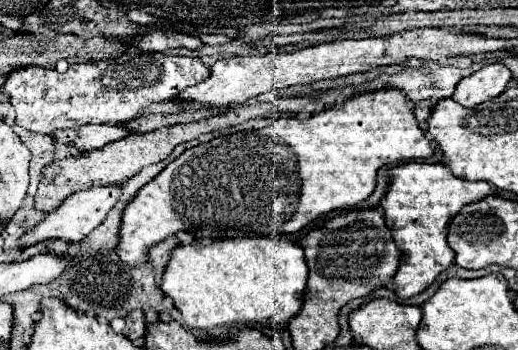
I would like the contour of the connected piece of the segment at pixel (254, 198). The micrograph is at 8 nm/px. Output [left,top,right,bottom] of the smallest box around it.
[119,87,433,265]

